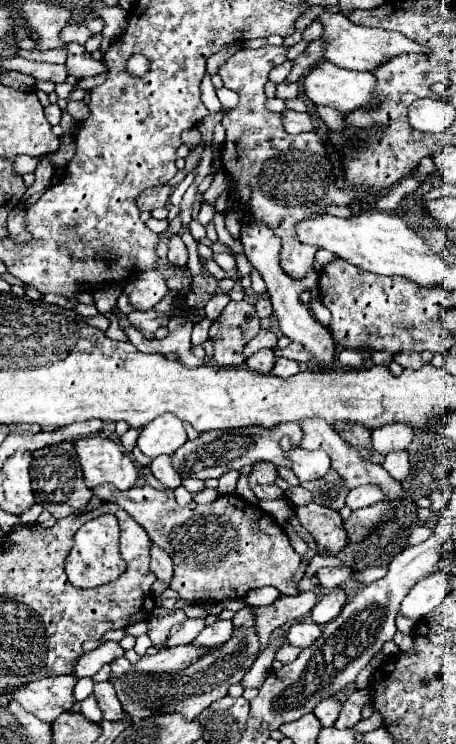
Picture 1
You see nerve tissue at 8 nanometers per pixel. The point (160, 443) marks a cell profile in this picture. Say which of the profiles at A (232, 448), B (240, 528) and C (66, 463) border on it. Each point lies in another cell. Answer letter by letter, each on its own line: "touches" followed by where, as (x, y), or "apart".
A: touches (178, 447)
B: apart
C: apart

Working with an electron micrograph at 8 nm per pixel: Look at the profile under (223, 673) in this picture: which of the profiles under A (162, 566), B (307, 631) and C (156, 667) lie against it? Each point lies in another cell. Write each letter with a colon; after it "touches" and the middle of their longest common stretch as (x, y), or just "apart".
A: apart
B: apart
C: touches (165, 672)

